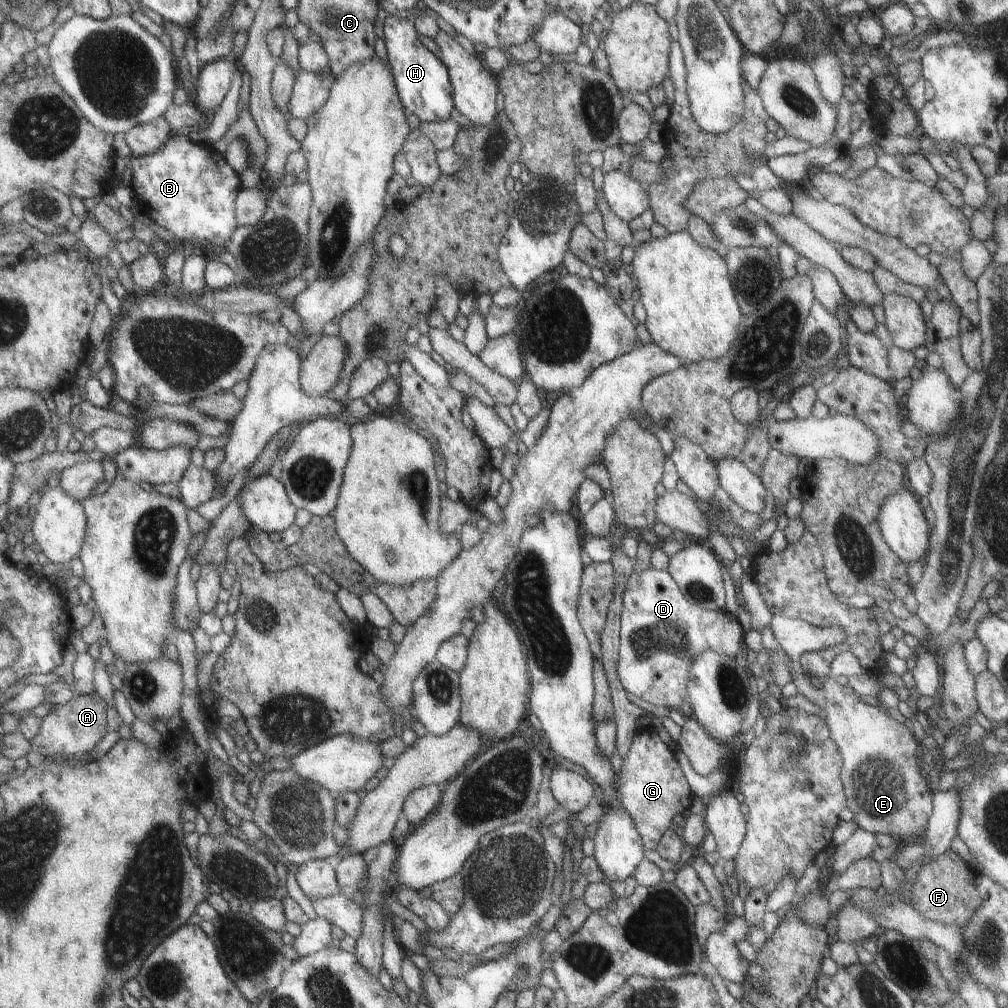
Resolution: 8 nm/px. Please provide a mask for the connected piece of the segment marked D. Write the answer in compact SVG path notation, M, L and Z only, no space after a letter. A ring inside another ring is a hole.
M651 566L640 573L633 573L625 585L622 599L617 676L626 693L633 694L656 707L678 709L681 702L686 701L687 673L695 654L711 649L716 653L736 657L739 643L746 633L737 618L728 611L703 610L702 607L688 603L667 570L657 570Z

